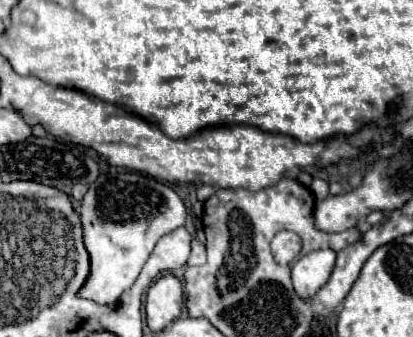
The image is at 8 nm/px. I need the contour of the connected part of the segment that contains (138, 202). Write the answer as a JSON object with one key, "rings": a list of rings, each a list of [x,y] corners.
{"rings":[[[138,171],[100,175],[90,185],[80,209],[84,225],[84,245],[90,253],[90,277],[80,289],[80,297],[110,305],[116,303],[128,287],[132,287],[154,247],[150,243],[154,239],[152,223],[156,215],[162,215],[164,227],[164,215],[170,215],[168,207],[172,207],[172,225],[184,225],[186,207],[176,191],[172,193],[172,187]]]}

